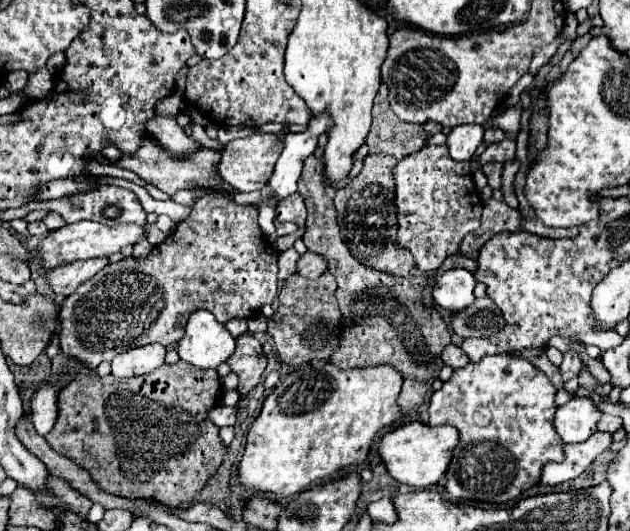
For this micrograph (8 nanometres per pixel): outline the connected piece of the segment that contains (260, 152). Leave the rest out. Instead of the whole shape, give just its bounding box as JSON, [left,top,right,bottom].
[219,133,283,193]

